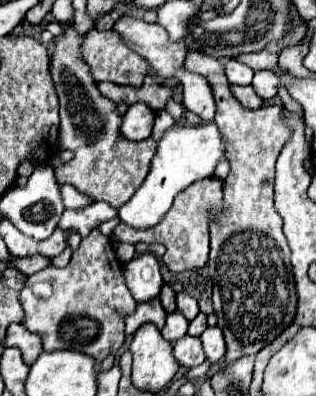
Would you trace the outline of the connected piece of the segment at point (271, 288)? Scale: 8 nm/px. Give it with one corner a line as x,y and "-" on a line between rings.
188,51
184,59
184,69
202,75
212,87
216,101
216,125
226,143
226,157
230,161
230,173
224,179
224,211
212,215
210,221
210,279
214,283
214,313
218,315
218,327
224,331
228,351
226,361
232,363
244,355
256,355
262,347
272,343
296,315
296,285
290,265
290,249
282,233
282,217
274,209
274,165
276,159
288,141
288,127
280,117
278,105
262,105
260,109
246,109
232,95
224,65
218,59
200,55
198,51

